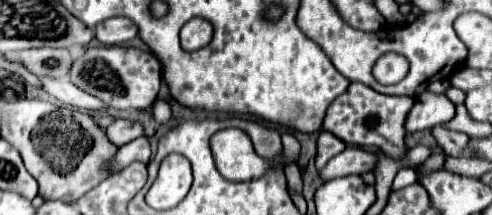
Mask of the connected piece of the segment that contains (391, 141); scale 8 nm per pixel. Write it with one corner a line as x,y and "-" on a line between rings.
351,83
347,91
341,95
341,103
331,103
327,117
323,121
323,129
337,135
345,143
355,143
361,147
377,147
379,151
399,159
405,153
405,117
413,107
411,97
389,97
373,91
363,83

